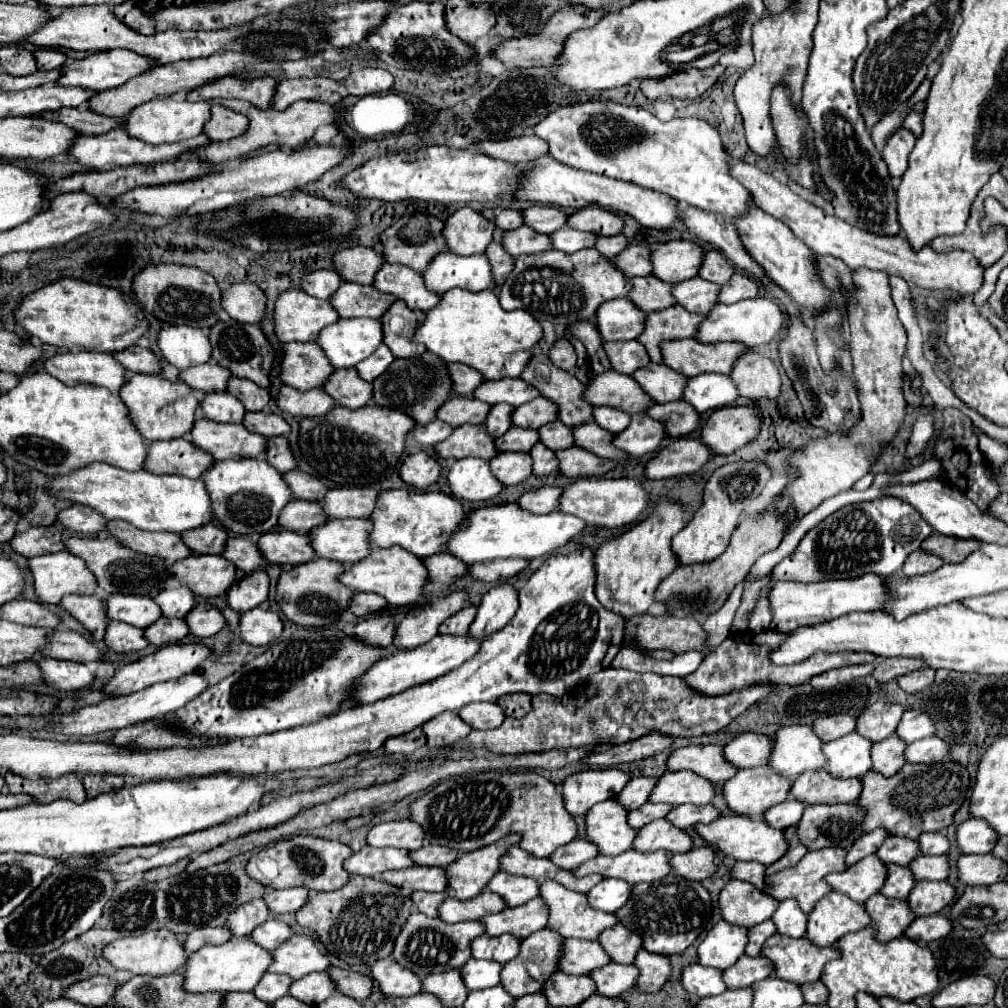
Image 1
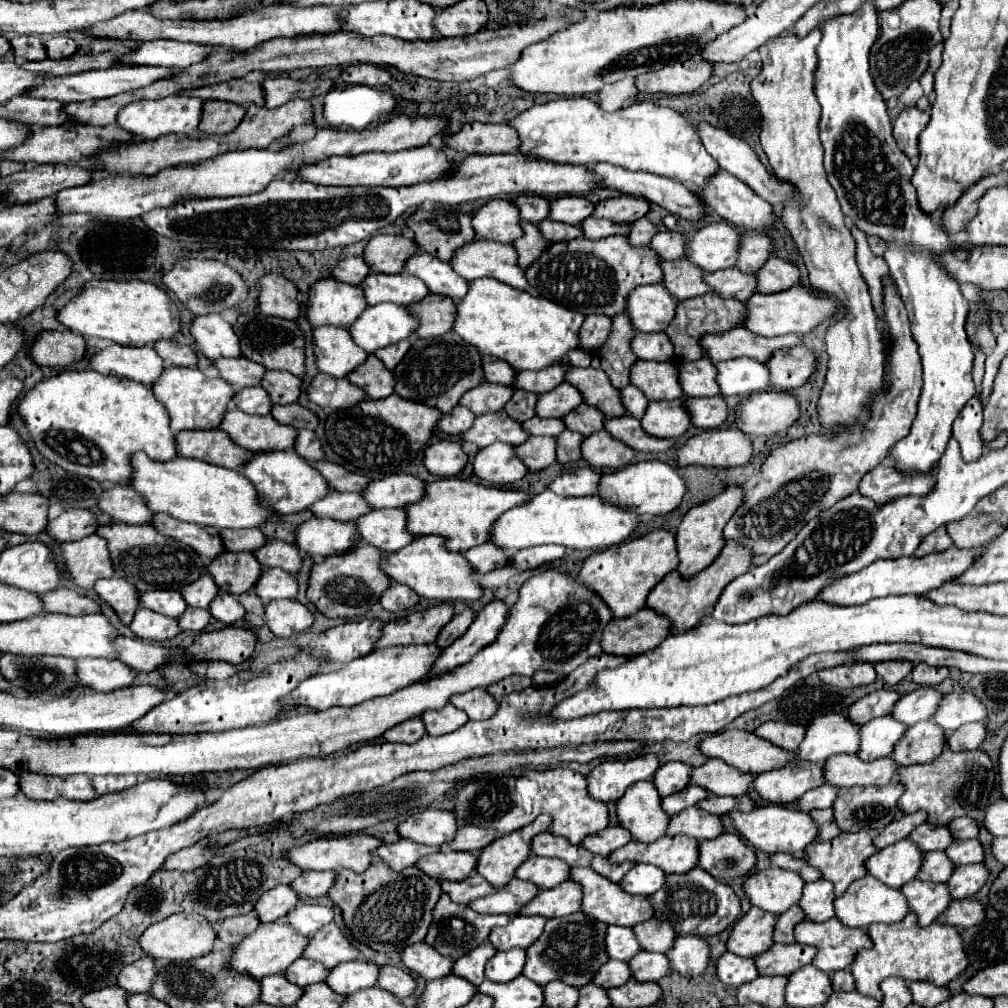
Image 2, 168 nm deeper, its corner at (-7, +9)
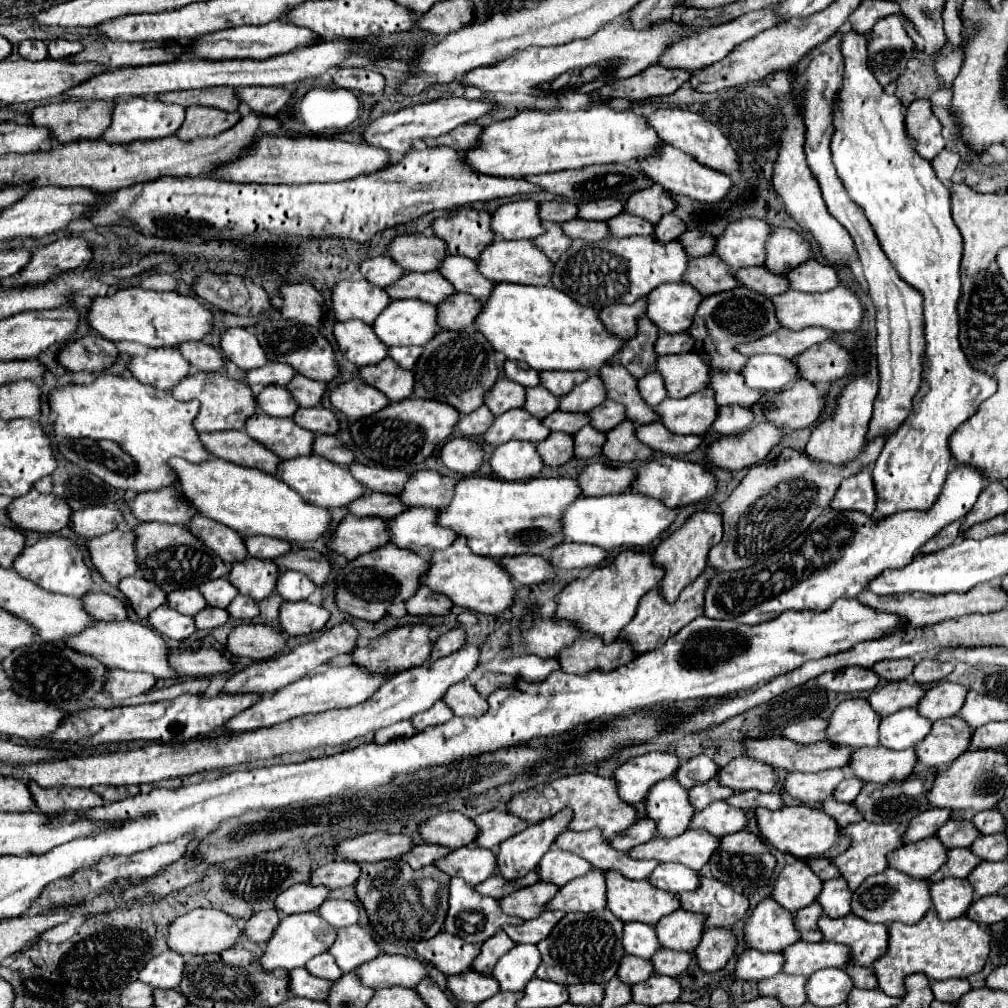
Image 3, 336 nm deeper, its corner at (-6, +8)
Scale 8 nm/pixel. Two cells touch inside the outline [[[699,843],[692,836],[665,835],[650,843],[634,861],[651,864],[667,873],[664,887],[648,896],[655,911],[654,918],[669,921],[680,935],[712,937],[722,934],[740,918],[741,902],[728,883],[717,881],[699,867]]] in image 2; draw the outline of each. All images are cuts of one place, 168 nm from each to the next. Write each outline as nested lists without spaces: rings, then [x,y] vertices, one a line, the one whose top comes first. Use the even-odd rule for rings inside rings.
[[[665,835],[650,843],[634,861],[659,867],[667,875],[685,874],[698,866],[699,843],[692,836]]]
[[[698,865],[685,874],[667,875],[664,887],[648,898],[653,904],[654,918],[669,921],[678,934],[712,937],[722,934],[727,927],[732,927],[741,916],[741,902],[733,891],[728,883],[717,881]]]

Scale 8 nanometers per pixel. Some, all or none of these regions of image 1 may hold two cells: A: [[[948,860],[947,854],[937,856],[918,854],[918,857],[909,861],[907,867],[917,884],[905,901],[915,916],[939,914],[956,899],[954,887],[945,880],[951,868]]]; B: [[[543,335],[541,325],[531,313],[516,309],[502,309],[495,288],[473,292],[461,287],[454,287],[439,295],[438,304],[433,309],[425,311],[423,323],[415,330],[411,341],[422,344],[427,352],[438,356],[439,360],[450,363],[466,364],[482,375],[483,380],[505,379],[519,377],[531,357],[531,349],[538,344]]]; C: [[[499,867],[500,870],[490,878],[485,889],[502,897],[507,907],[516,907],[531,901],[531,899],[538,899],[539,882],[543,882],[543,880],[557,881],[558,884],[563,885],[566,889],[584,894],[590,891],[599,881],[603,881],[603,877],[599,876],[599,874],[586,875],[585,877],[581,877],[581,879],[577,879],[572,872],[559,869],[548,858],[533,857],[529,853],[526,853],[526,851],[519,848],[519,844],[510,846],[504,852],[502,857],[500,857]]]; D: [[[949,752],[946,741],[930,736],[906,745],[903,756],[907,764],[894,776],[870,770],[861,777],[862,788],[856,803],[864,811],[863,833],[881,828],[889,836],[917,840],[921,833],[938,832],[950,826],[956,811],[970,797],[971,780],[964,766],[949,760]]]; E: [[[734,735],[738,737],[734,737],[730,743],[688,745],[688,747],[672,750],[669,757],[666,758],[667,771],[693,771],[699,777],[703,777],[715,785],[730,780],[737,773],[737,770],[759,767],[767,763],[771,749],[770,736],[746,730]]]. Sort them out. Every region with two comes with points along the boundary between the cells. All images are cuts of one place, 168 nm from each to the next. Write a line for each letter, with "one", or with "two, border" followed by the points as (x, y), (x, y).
A: two, border (944, 880), (930, 880), (916, 881)
B: one
C: two, border (500, 870), (517, 876), (531, 877), (539, 881)
D: two, border (948, 760), (927, 763), (907, 764)
E: two, border (722, 743), (722, 758), (736, 770)

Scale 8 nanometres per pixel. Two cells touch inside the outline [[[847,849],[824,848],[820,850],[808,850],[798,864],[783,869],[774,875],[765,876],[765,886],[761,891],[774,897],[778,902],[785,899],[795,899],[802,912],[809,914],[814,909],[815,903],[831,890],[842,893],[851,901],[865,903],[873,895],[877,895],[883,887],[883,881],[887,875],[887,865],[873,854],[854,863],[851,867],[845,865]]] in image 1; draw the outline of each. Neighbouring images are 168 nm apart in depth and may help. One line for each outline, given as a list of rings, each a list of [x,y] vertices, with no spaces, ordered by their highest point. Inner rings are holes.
[[[824,848],[820,850],[808,850],[798,864],[793,867],[783,869],[774,875],[765,876],[765,886],[761,891],[774,897],[778,902],[785,899],[795,899],[802,912],[809,914],[811,909],[814,909],[815,903],[821,900],[829,892],[831,892],[830,885],[825,882],[825,877],[829,873],[841,872],[846,870],[845,856],[847,849],[844,848]]]
[[[873,854],[854,863],[841,872],[829,873],[825,882],[831,890],[842,893],[851,901],[865,903],[883,887],[887,865]]]

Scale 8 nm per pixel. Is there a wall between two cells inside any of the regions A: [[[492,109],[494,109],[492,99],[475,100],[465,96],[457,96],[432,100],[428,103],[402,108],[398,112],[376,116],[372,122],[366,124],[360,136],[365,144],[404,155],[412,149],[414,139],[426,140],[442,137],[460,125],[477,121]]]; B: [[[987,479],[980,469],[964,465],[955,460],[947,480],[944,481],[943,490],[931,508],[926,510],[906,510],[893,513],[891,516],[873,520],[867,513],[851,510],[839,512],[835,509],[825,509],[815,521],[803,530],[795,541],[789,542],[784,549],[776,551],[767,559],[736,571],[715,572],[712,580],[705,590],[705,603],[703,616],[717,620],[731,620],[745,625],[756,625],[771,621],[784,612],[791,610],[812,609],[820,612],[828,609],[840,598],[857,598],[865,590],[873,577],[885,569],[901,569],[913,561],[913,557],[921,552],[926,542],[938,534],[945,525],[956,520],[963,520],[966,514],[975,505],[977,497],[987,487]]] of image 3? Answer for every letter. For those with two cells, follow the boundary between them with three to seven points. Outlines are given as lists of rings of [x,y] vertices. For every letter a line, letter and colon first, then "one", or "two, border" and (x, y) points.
A: one
B: one

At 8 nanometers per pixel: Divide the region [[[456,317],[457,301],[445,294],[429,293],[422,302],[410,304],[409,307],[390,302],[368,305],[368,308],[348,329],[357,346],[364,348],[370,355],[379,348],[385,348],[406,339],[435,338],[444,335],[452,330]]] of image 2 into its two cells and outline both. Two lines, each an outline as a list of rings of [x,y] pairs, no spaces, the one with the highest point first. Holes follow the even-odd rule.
[[[429,293],[422,302],[410,304],[408,310],[416,313],[420,321],[416,338],[435,338],[452,330],[457,317],[457,301],[445,294]]]
[[[390,302],[379,303],[368,308],[357,317],[349,332],[357,346],[374,354],[379,348],[416,338],[420,321],[408,307]]]

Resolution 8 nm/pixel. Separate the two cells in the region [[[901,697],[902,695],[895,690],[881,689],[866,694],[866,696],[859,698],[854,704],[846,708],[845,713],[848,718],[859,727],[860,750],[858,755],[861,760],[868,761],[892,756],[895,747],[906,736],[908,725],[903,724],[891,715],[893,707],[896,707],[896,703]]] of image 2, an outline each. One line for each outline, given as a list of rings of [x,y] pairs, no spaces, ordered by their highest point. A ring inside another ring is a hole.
[[[877,690],[859,698],[846,708],[845,713],[853,721],[853,724],[861,727],[869,720],[891,715],[893,707],[896,707],[896,703],[901,697],[902,695],[895,690]]]
[[[892,715],[880,716],[859,727],[861,760],[875,760],[892,756],[895,747],[904,739],[908,725]]]

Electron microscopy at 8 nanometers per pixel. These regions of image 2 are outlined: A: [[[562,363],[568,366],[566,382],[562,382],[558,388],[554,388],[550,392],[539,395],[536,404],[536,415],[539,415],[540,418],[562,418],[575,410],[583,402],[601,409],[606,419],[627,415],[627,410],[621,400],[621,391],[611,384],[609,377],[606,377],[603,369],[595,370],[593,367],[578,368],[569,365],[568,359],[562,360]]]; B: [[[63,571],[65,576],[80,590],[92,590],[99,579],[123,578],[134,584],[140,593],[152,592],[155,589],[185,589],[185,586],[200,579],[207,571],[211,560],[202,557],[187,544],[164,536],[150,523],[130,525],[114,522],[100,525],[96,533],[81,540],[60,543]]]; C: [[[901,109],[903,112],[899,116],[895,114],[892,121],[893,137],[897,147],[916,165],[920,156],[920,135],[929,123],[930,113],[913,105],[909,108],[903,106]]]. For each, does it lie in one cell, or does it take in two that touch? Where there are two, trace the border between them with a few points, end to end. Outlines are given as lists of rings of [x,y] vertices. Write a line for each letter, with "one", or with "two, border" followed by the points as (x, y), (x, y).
A: two, border (566, 381), (571, 383), (580, 392), (584, 401)
B: two, border (95, 533), (106, 541), (114, 574)
C: one

